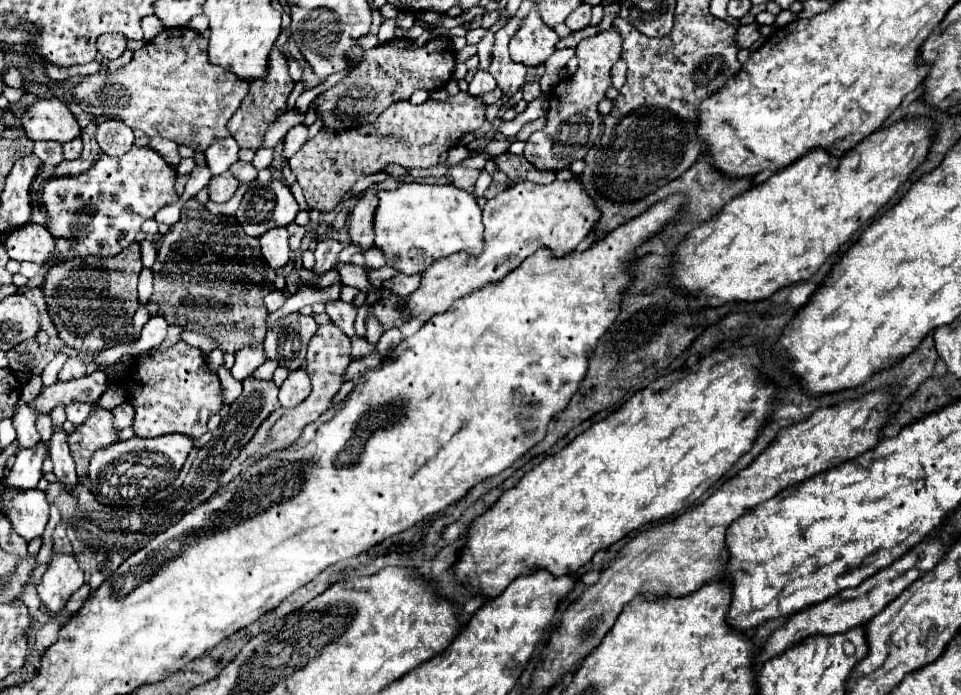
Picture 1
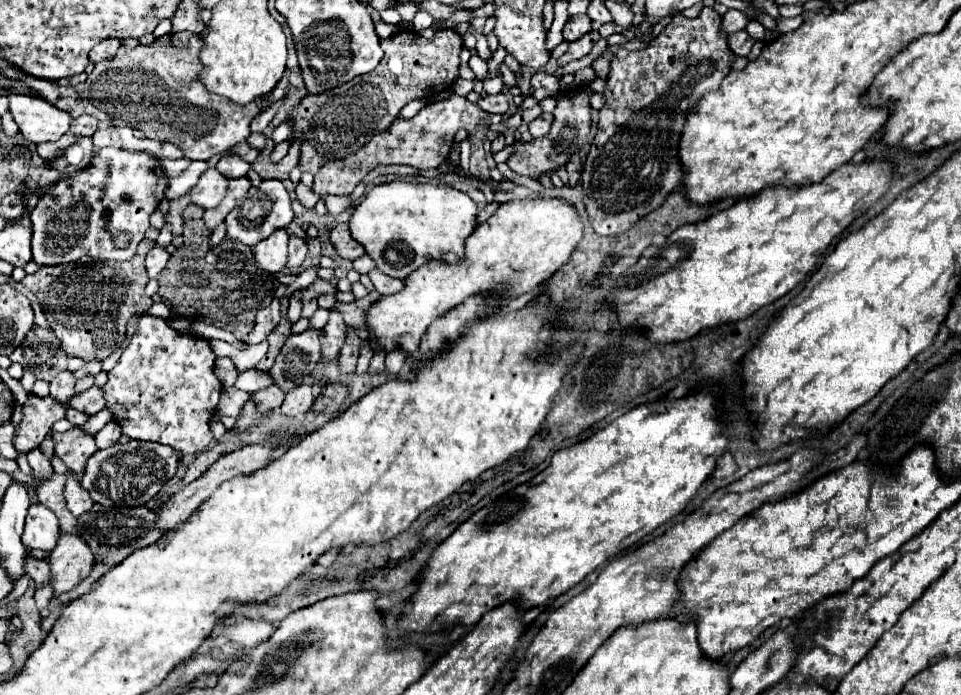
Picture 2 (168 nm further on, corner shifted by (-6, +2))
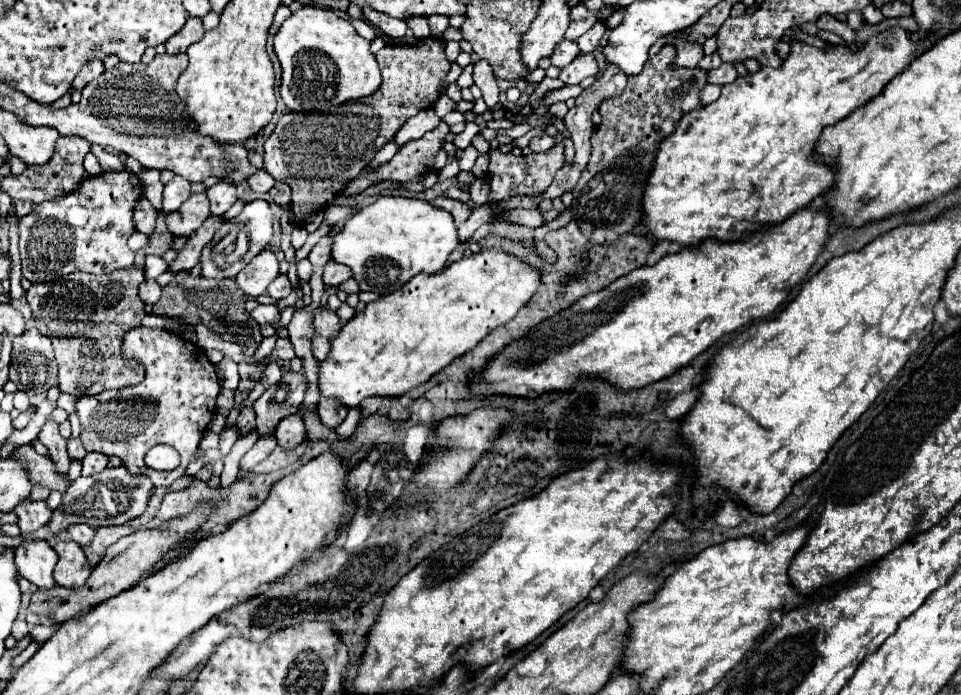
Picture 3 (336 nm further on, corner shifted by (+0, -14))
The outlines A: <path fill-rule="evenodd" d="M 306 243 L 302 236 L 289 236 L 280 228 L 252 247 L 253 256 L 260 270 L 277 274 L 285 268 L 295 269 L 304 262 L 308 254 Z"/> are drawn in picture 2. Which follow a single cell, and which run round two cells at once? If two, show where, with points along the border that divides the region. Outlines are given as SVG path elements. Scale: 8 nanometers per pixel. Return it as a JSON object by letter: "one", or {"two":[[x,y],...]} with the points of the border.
{"A":{"two":[[289,236],[288,252],[285,267]]}}

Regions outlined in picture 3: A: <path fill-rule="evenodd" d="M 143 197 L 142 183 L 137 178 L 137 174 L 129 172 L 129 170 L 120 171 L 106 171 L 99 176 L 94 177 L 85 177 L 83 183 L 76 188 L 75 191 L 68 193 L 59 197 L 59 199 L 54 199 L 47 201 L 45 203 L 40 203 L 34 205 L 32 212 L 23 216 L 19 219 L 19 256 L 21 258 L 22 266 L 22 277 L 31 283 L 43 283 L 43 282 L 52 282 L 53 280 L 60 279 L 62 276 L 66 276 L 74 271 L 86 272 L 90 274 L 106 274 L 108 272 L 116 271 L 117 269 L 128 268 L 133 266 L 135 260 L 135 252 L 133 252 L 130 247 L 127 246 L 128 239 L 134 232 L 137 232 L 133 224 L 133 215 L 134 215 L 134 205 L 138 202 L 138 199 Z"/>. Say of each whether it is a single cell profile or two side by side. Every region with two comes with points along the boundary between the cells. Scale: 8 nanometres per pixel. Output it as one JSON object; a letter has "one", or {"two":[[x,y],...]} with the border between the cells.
{"A":"one"}

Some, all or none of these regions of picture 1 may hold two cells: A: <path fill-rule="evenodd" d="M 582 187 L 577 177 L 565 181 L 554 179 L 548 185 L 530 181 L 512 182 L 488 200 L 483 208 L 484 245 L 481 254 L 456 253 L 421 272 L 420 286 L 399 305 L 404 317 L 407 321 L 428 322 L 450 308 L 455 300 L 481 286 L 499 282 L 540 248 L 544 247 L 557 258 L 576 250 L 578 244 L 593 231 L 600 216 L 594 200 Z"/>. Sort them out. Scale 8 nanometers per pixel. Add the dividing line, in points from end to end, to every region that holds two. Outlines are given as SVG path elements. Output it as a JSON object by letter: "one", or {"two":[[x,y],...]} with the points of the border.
{"A":"one"}

